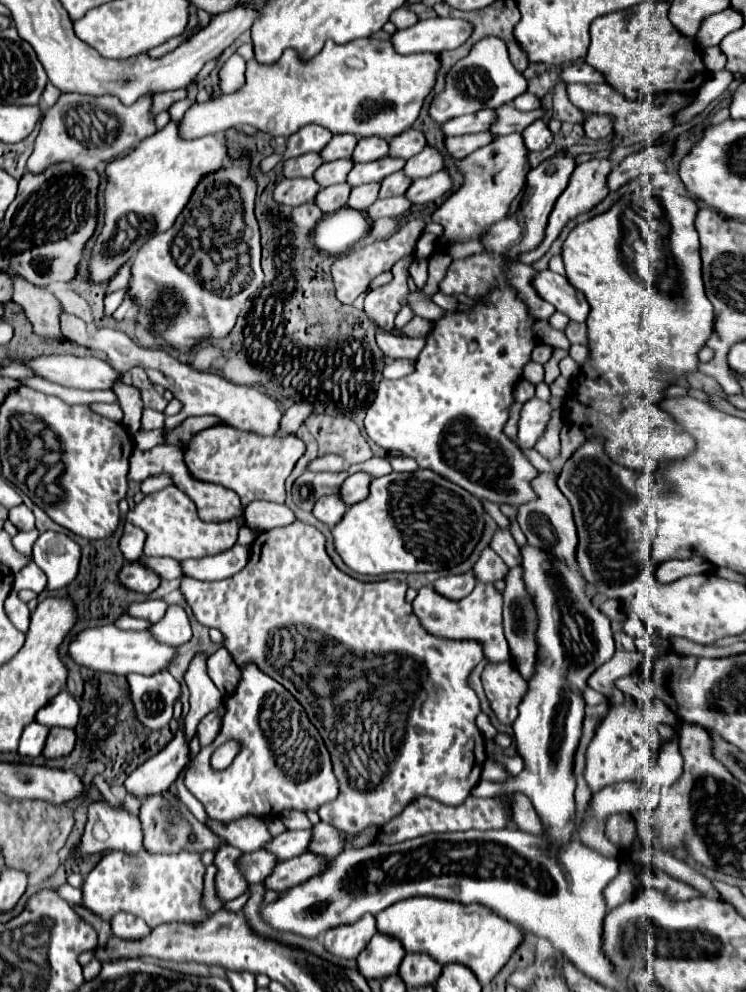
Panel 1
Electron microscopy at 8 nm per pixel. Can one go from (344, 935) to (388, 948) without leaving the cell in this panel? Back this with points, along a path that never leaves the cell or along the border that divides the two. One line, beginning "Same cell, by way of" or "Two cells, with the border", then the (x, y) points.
Two cells, with the border (357, 958), (359, 957), (359, 954), (367, 947), (367, 944), (369, 944), (371, 938), (373, 938), (373, 936), (377, 933)

